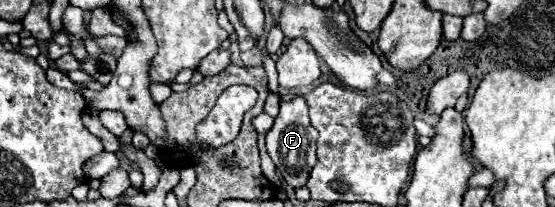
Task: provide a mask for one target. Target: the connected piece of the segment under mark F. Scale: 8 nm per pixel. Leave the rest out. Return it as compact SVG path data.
M296 97L292 101L282 101L280 103L280 113L276 115L276 123L266 135L266 151L276 165L276 173L292 189L300 189L308 183L310 171L316 165L316 137L318 137L318 133L310 125L306 101L302 97Z

